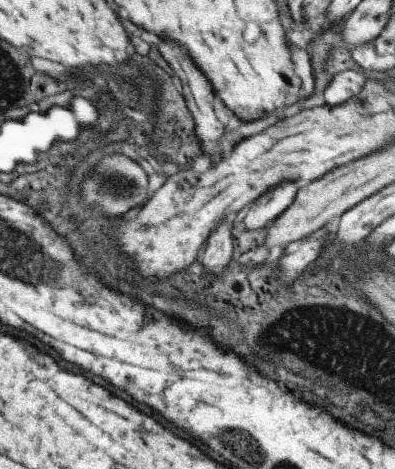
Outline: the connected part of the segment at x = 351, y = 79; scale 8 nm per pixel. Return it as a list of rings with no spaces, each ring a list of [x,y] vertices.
[[[346,70],[346,72],[336,74],[332,78],[332,82],[324,88],[326,106],[342,106],[344,102],[348,102],[356,94],[360,94],[364,84],[366,84],[366,80],[364,80],[362,72]]]

